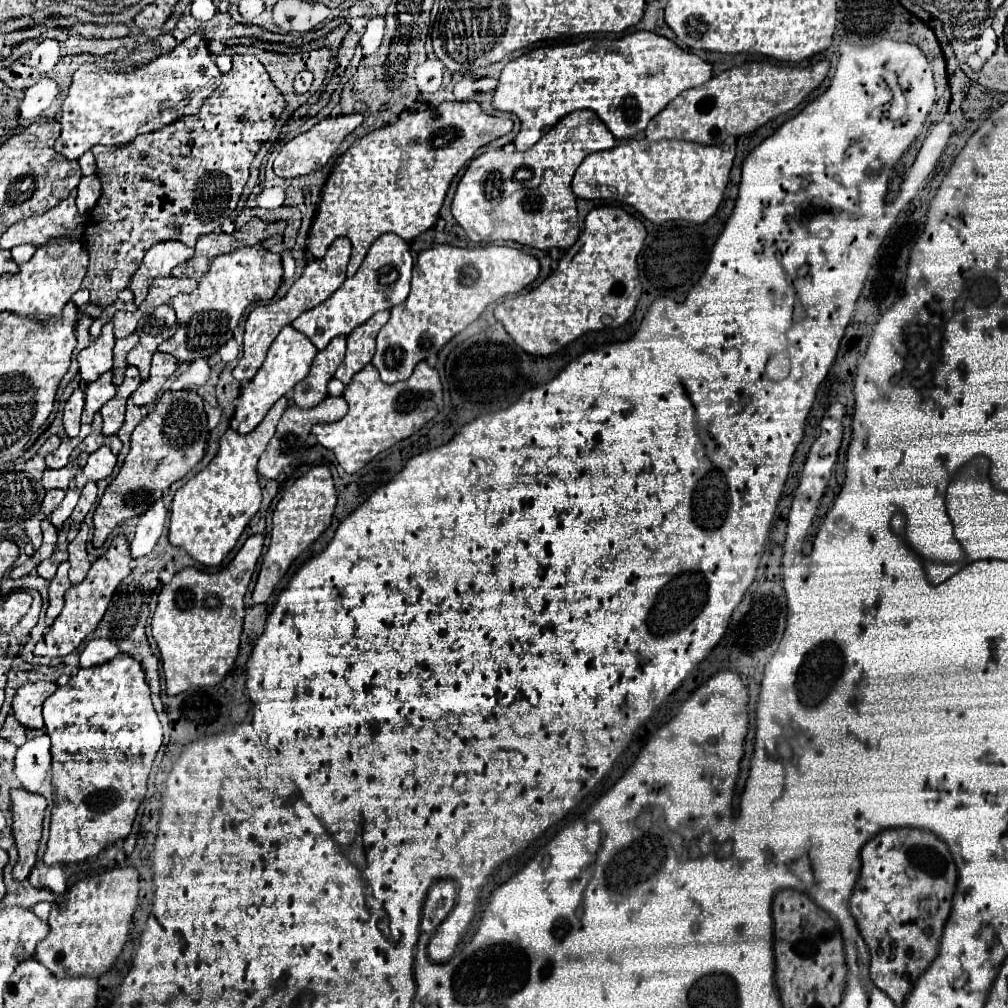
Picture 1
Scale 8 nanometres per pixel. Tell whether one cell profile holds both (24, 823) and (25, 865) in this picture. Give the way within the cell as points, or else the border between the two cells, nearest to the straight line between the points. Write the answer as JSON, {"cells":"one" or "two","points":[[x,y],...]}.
{"cells":"one","points":[[24,863]]}

